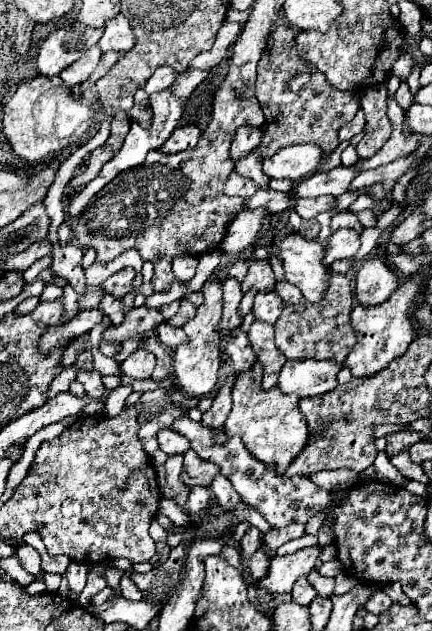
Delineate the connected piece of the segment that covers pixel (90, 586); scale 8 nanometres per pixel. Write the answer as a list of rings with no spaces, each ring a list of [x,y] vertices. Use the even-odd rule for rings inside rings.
[[[89,572],[89,576],[87,576],[87,586],[85,586],[85,590],[81,592],[79,604],[81,604],[83,608],[87,608],[87,606],[91,604],[91,598],[93,598],[97,592],[101,592],[105,586],[107,586],[105,576],[101,576],[101,574],[97,574],[97,572]]]

